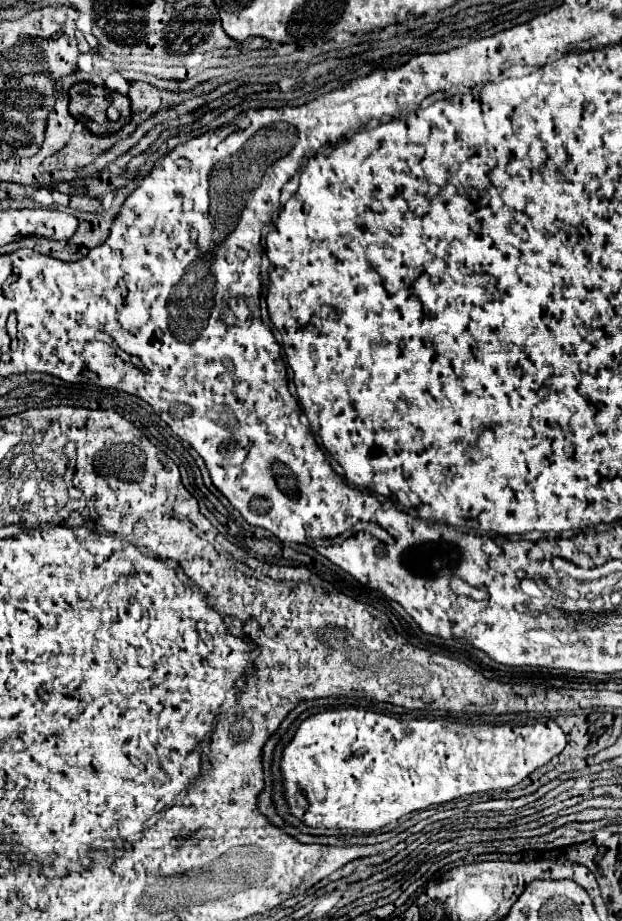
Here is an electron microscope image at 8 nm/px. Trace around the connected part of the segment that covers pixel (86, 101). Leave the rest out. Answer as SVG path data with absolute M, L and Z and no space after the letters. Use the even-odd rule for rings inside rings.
M77 83L71 87L69 97L71 115L81 121L93 135L111 135L131 121L129 99L125 95L109 91L107 87Z

